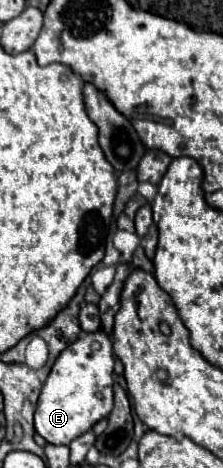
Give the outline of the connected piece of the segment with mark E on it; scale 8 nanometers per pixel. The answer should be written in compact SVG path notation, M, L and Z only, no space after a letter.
M97 330L93 334L81 334L71 346L67 346L59 358L55 360L49 378L43 384L37 410L35 410L35 430L49 444L71 444L71 440L79 438L87 430L91 430L101 418L105 418L113 408L113 346L111 338Z

